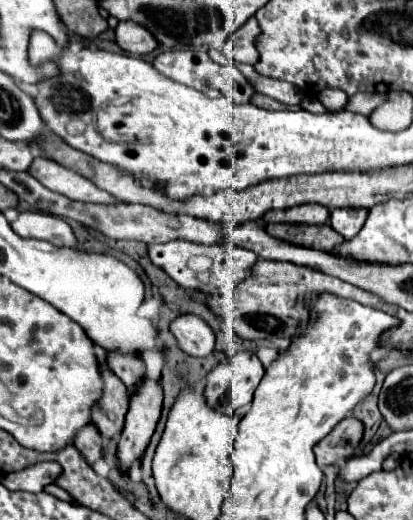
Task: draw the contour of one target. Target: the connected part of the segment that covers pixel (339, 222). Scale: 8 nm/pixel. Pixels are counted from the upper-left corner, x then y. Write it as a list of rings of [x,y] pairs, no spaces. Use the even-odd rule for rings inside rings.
[[[350,207],[350,209],[334,209],[334,211],[330,211],[328,223],[344,239],[350,239],[362,229],[366,217],[368,217],[368,209],[354,209],[354,207]]]

